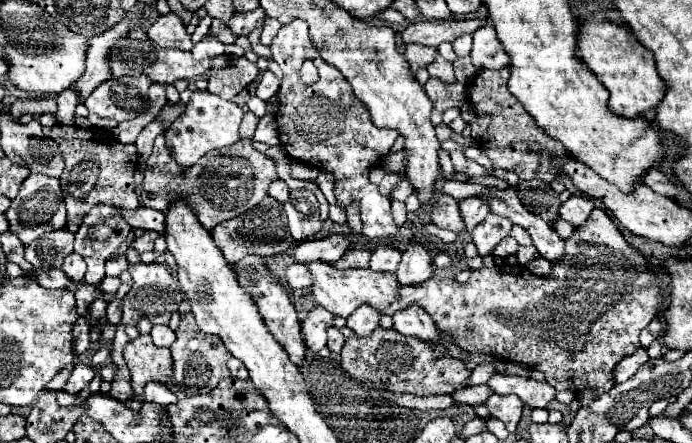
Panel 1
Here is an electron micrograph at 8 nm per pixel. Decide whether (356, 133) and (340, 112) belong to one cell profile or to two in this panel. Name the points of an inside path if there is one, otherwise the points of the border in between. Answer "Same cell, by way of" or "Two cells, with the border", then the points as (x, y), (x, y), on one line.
Same cell, by way of (350, 119)

